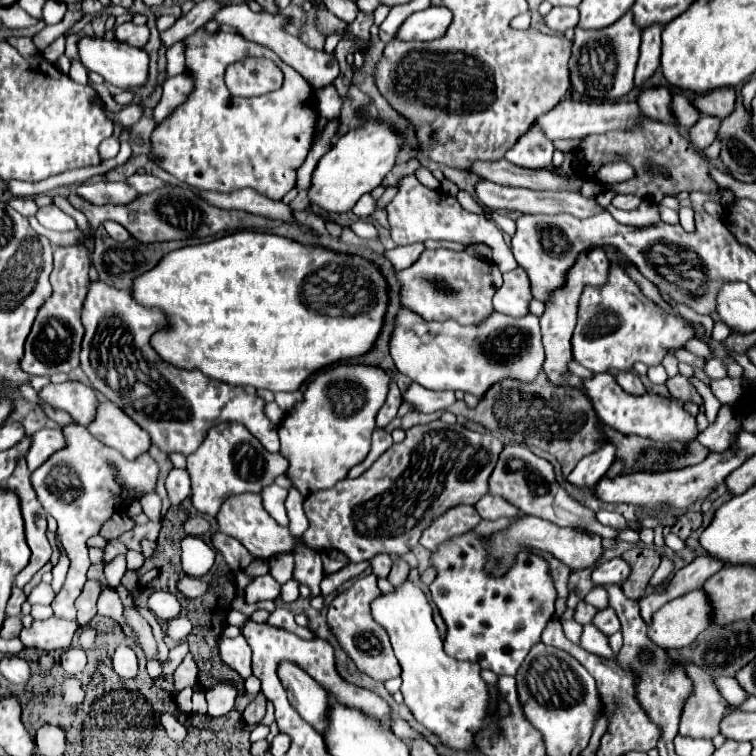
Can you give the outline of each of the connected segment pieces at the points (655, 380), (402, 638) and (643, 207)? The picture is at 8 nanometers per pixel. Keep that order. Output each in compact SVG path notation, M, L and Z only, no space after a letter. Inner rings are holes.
M648 366L648 378L650 378L652 384L664 384L668 374L662 366Z
M406 580L392 592L384 592L372 602L372 616L376 624L386 630L394 654L402 666L400 692L414 718L426 726L426 730L438 734L450 748L474 748L474 734L492 722L492 716L486 716L490 698L488 688L480 678L480 666L476 662L460 662L446 656L424 592Z
M642 200L642 204L640 204L636 210L632 210L632 212L618 210L618 208L614 208L612 204L610 204L606 210L608 210L618 222L630 224L630 226L652 226L652 224L658 224L658 222L660 222L658 204L648 202L648 200Z

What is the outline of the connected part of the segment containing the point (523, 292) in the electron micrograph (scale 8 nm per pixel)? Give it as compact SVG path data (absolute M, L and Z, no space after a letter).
M518 266L510 272L504 272L502 278L504 278L504 282L498 288L498 292L494 294L494 310L514 316L514 318L526 316L528 302L532 300L530 280L528 280L526 272Z

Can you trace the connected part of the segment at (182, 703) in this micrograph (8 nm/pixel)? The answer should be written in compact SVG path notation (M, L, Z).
M192 688L183 689L176 697L177 707L183 713L190 713L192 710Z

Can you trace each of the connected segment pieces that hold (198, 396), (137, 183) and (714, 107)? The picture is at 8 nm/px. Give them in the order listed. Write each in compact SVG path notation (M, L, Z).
M92 282L82 308L82 324L86 328L86 334L82 340L80 362L82 362L82 372L88 376L90 386L96 392L104 394L110 402L118 404L140 428L144 428L150 434L152 444L158 446L164 454L172 454L172 452L180 452L184 456L192 454L202 444L206 432L220 422L240 422L262 442L266 450L270 452L280 450L276 426L264 416L262 398L258 398L256 394L246 394L242 387L210 380L200 372L178 370L168 362L164 362L154 352L154 348L150 346L150 336L158 328L162 328L162 324L166 324L166 318L160 310L142 308L140 304L134 302L128 290L116 290L102 282Z
M134 174L134 176L130 176L128 178L128 184L132 186L132 188L136 188L140 194L146 194L146 192L154 192L154 190L158 190L158 188L168 188L168 186L172 186L170 182L164 182L164 180L160 180L160 178L156 178L156 176L152 176L152 174Z
M718 88L712 90L706 96L698 96L692 100L692 104L708 116L718 116L724 118L730 112L734 112L736 108L736 100L738 100L738 90L736 88Z

